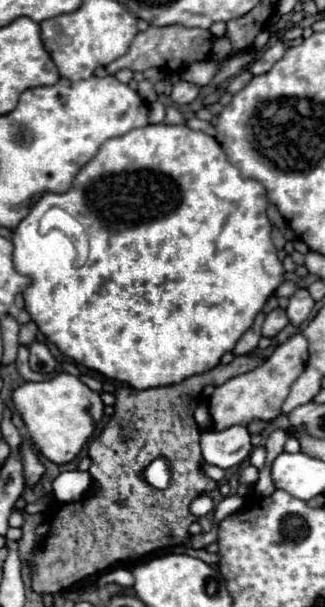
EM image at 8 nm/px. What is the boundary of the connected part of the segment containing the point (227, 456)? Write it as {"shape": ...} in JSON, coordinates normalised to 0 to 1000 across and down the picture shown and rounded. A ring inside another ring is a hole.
{"shape":[[[717,700],[686,710],[618,713],[625,756],[643,766],[668,766],[686,773],[723,769],[766,753],[775,738],[772,717],[754,702]]]}

